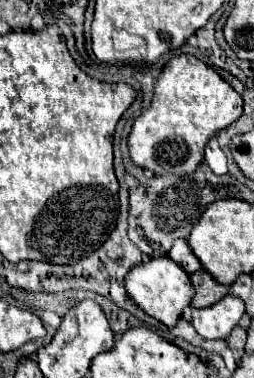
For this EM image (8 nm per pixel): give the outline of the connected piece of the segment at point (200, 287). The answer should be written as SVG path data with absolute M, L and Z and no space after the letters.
M197 271L197 273L189 275L189 279L195 287L195 295L191 297L191 307L203 309L203 307L209 307L209 305L221 301L227 295L229 287L217 283L207 271Z

